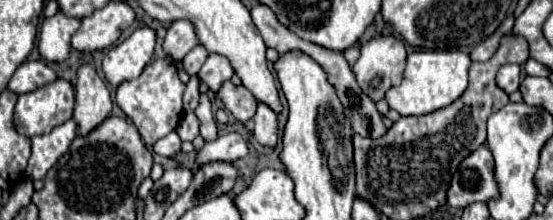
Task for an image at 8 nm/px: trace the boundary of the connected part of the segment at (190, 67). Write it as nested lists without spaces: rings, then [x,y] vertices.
[[[197,45],[195,49],[191,49],[185,57],[183,57],[183,65],[185,65],[185,71],[189,75],[195,75],[199,73],[201,65],[205,63],[205,57],[209,57],[209,51],[203,47],[203,45]]]

